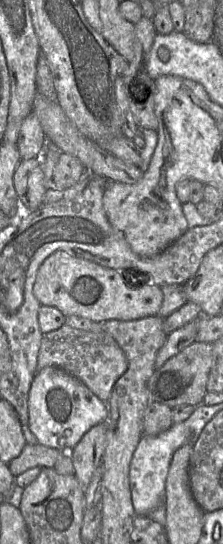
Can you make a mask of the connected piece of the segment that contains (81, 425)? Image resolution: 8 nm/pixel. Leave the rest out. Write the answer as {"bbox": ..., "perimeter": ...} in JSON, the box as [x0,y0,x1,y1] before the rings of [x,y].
{"bbox":[28,367,107,449],"perimeter":[[[46,367],[36,372],[28,398],[29,428],[39,444],[54,449],[73,449],[93,426],[106,422],[107,402],[99,399],[85,384],[56,368]]]}

